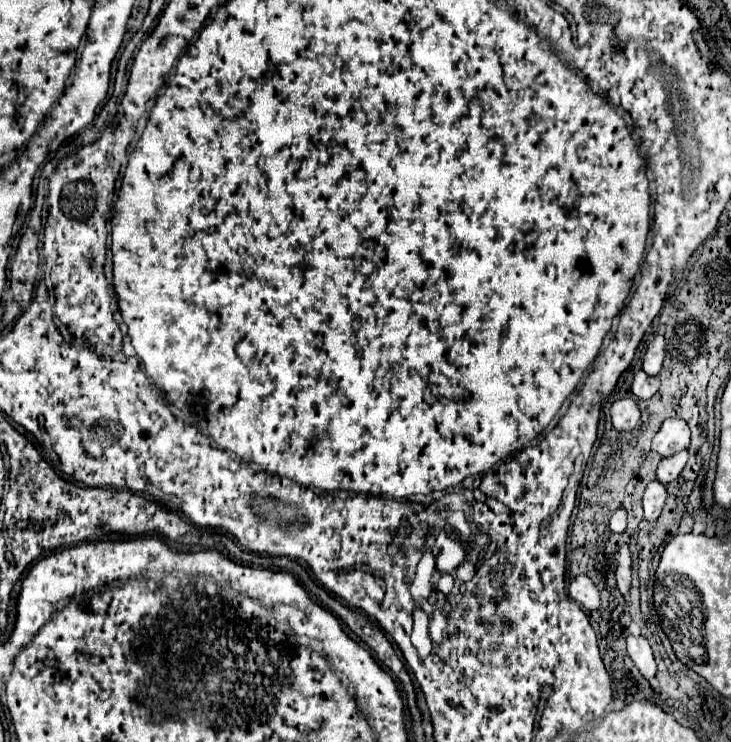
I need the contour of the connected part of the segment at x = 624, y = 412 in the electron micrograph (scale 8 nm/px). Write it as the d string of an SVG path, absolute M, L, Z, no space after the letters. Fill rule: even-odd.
M618 399L610 413L616 431L632 431L640 421L640 409L634 399Z

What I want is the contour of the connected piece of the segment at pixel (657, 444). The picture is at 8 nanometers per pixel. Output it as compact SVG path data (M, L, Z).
M666 419L652 439L652 451L656 451L660 457L676 455L684 451L690 443L690 429L682 419Z

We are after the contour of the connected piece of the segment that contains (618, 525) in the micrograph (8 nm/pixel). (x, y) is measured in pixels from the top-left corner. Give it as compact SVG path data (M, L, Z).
M622 507L612 515L612 519L610 519L610 529L612 529L614 533L624 533L624 531L626 531L626 511L624 511Z

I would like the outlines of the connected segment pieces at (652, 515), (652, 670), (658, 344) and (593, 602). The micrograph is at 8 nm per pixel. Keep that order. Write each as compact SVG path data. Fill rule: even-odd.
M650 481L642 501L644 501L644 519L656 521L664 509L664 503L666 503L666 487L658 481Z
M628 637L626 643L628 643L628 655L636 663L640 673L646 679L652 679L656 675L656 661L646 637Z
M656 335L644 355L644 363L642 363L644 373L650 377L658 377L658 373L662 371L662 361L664 361L664 337Z
M578 575L570 581L570 597L574 601L578 601L584 609L588 611L596 611L600 609L600 593L596 589L596 585L592 583L592 579L588 575Z

